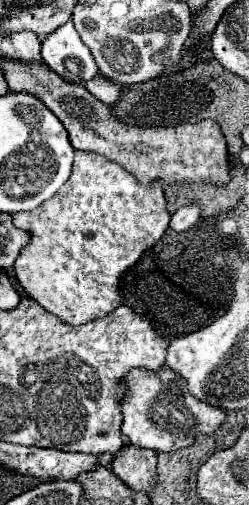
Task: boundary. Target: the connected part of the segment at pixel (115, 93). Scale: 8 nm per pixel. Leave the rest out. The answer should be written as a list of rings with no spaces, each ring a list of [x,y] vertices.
[[[98,75],[98,79],[88,81],[84,87],[86,87],[96,99],[100,99],[100,101],[104,101],[104,103],[114,103],[114,101],[120,97],[122,89],[124,89],[122,85],[116,85],[116,83],[112,83],[112,81],[104,79],[102,75]]]

